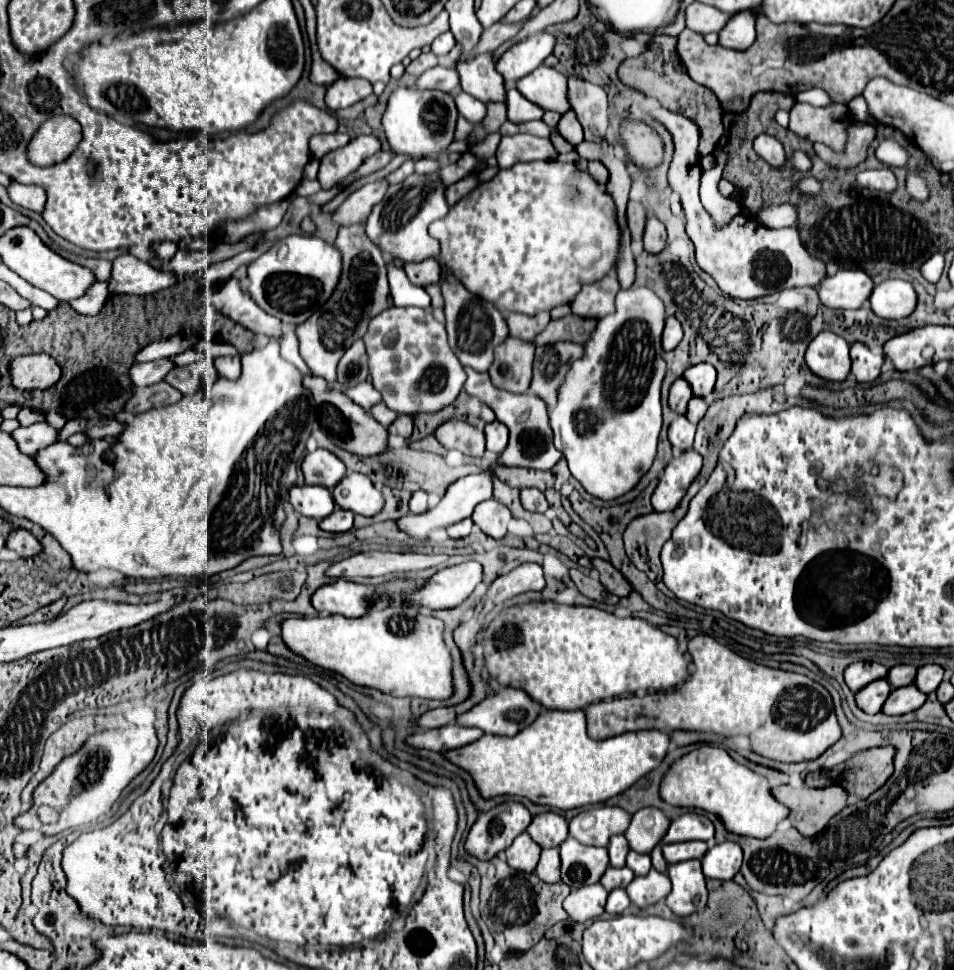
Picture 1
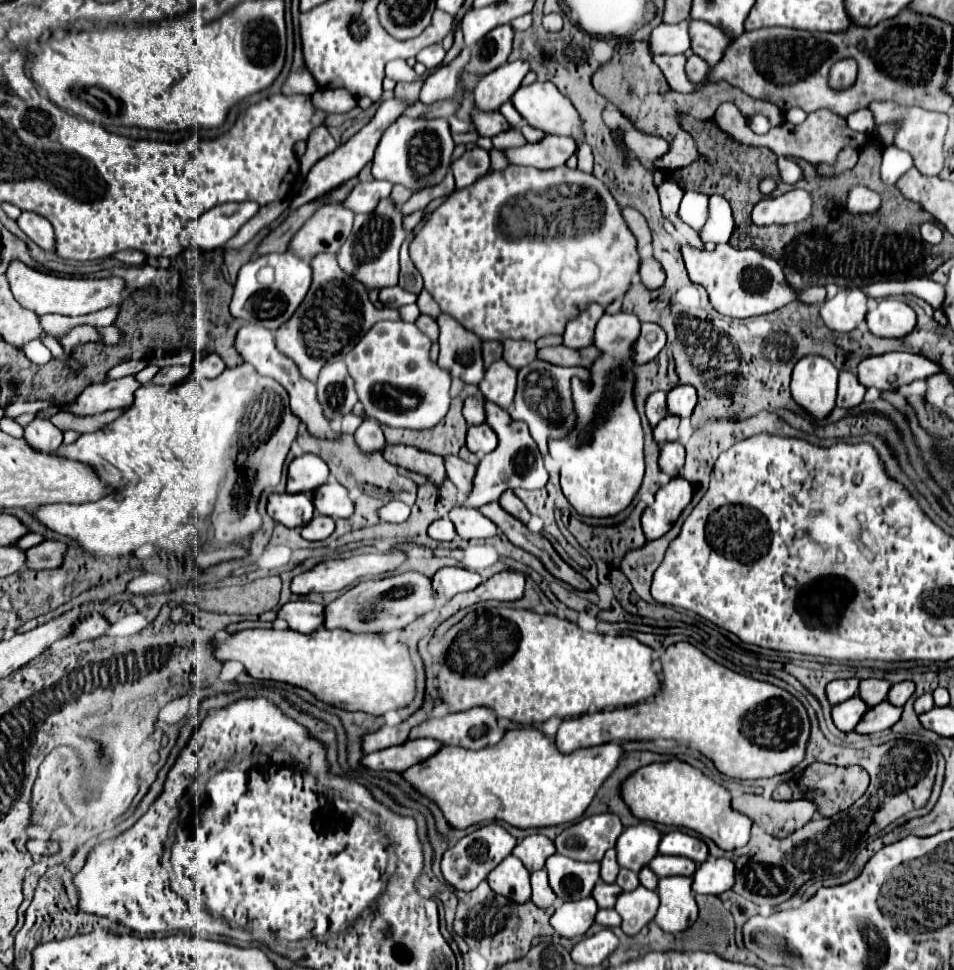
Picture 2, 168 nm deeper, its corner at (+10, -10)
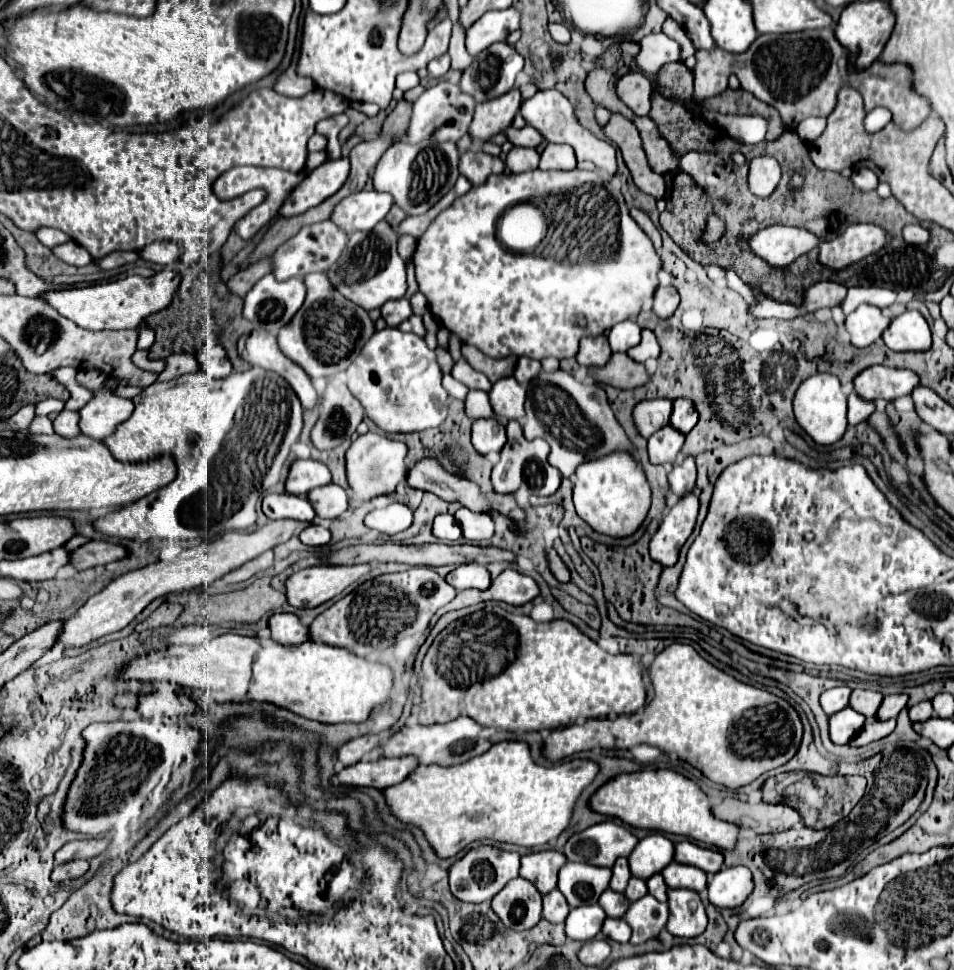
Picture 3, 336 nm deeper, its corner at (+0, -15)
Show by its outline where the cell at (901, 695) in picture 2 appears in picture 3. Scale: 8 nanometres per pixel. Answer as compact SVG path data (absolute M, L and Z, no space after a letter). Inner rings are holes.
M886 695L878 707L876 719L886 721L886 719L894 719L908 703L908 695Z

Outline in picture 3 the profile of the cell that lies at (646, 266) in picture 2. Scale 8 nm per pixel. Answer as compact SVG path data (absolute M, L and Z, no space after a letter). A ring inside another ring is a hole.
M658 287L656 295L654 295L654 313L660 319L670 319L678 307L678 291L674 287Z

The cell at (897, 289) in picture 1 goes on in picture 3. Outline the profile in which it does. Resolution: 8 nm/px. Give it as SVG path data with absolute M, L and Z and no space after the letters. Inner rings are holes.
M906 311L892 319L882 339L892 351L928 351L932 347L930 327L918 311Z

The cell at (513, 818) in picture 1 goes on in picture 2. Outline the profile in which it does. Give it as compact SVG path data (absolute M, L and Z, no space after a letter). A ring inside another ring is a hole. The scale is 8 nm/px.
M486 824L470 834L466 834L456 846L448 848L444 852L444 858L442 858L442 874L446 878L448 884L452 884L456 890L464 890L464 892L470 892L474 890L490 870L494 870L510 852L512 848L516 846L516 838L506 832L500 824Z

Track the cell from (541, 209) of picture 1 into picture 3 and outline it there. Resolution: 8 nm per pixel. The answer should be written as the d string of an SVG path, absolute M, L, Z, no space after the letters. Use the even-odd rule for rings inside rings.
M534 169L534 171L526 171L526 173L518 173L518 175L516 173L500 173L500 175L490 175L486 183L482 183L478 187L472 187L466 195L458 197L446 211L442 211L432 221L432 225L426 229L426 233L418 239L416 253L414 253L414 267L416 267L418 289L420 289L422 295L426 295L430 313L446 329L456 333L462 343L474 345L482 353L486 353L488 357L494 357L494 359L502 359L502 357L508 357L508 355L516 355L516 357L526 355L530 359L544 359L544 357L568 359L568 357L574 357L578 353L578 343L580 343L582 337L602 335L602 333L610 331L616 323L636 317L642 311L642 305L648 299L652 299L652 295L654 295L654 291L658 287L658 271L662 267L662 259L654 251L654 245L652 245L650 237L644 235L644 231L634 223L634 219L628 215L628 211L626 211L626 219L622 219L622 249L618 251L618 259L610 259L610 263L582 263L582 267L566 267L566 263L554 263L554 259L544 259L544 257L534 257L534 255L514 255L514 253L506 251L502 245L498 245L496 221L504 213L506 207L530 201L534 195L548 195L550 191L566 191L566 187L578 187L578 183L588 183L588 181L590 181L590 173L588 171L580 171L580 169L574 169L574 171L542 171L542 169Z

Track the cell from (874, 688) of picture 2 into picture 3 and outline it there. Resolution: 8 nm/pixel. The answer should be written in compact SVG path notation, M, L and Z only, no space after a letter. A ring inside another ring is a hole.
M854 689L850 693L850 707L858 713L862 713L864 717L874 717L878 707L882 703L882 695L876 691L864 691L864 689Z

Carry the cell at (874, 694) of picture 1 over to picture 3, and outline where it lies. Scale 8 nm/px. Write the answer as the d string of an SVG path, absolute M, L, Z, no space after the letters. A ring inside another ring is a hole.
M846 707L844 711L838 711L828 717L828 731L834 745L846 745L864 725L866 717L858 715L854 709Z

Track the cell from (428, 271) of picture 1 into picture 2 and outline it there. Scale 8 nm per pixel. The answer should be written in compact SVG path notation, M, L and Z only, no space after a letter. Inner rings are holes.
M390 286L390 288L380 290L380 302L390 306L390 308L398 308L398 306L404 306L404 304L414 304L416 294L404 290L400 286Z

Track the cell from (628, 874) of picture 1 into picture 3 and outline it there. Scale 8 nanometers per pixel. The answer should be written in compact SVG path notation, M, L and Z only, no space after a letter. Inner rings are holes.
M606 889L598 903L600 903L600 907L604 909L604 913L608 917L624 917L624 913L630 907L630 901L626 899L626 895L624 893L616 893L612 889Z

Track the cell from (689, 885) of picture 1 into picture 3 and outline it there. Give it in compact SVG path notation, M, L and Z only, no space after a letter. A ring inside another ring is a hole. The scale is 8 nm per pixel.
M686 889L668 891L670 917L666 929L676 937L698 937L706 929L706 911L700 895Z

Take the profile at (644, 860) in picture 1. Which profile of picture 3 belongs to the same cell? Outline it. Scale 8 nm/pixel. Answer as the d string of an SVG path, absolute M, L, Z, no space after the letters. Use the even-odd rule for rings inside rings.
M632 877L630 883L628 883L628 887L626 887L626 891L624 891L624 895L626 895L630 901L638 901L638 899L644 897L646 893L648 893L646 883L644 883L642 879L638 879L638 877Z

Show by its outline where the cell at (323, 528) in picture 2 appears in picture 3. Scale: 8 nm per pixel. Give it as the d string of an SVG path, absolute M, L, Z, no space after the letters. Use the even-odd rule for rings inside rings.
M310 525L300 533L300 541L310 547L320 547L330 541L330 531L322 525Z

